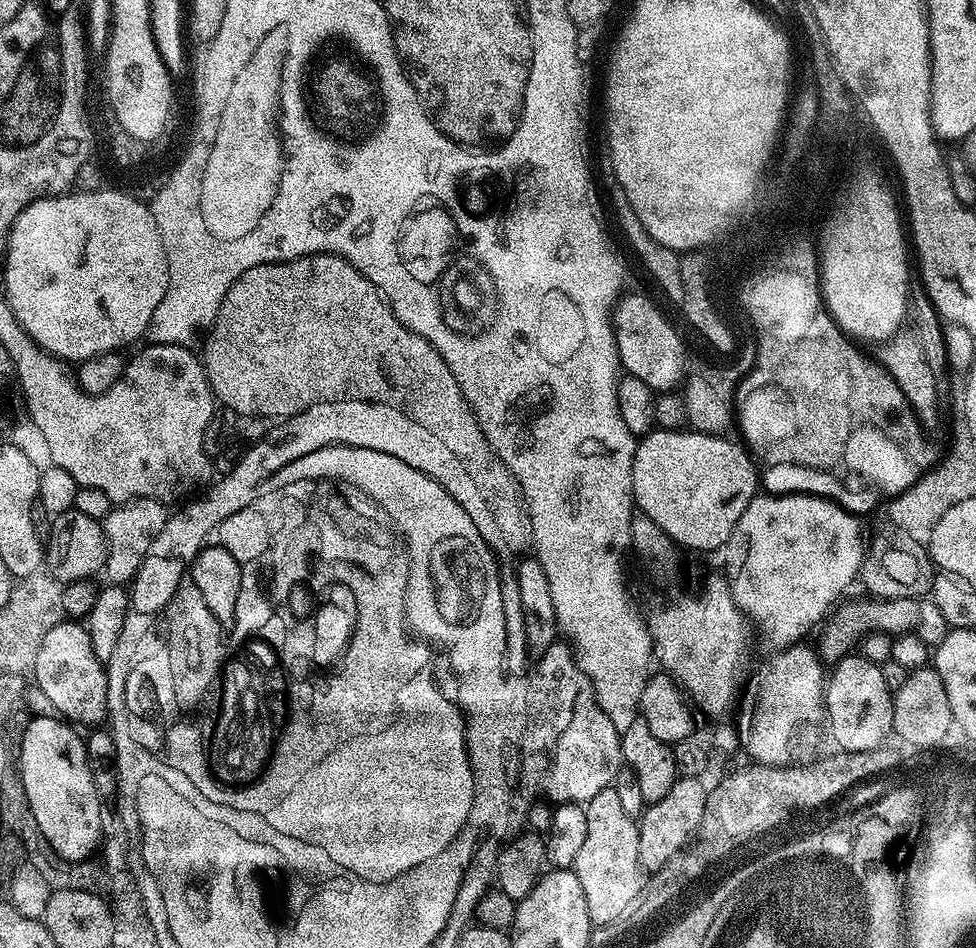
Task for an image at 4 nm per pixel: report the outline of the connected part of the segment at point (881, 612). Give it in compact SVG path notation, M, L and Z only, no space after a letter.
M867 598L868 600L848 600L837 603L830 615L823 621L818 643L818 655L825 665L834 666L853 651L852 648L861 643L864 637L874 632L887 632L889 636L907 636L909 634L922 638L930 646L938 645L949 632L946 618L942 618L942 610L931 598L913 598L911 600L882 600Z

